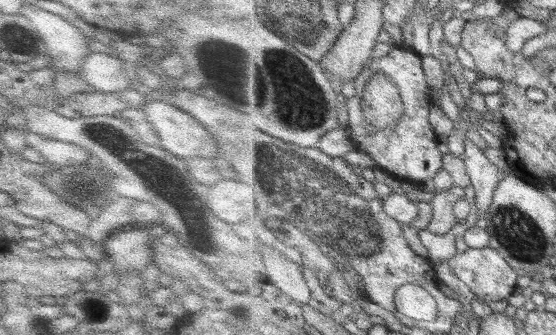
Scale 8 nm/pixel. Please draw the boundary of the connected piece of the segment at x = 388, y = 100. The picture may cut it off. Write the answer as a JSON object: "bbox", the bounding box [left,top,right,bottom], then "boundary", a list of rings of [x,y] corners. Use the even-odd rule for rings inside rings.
{"bbox":[363,72,405,130],"boundary":[[[377,72],[367,82],[364,97],[363,109],[373,127],[393,130],[405,115],[401,90],[395,80],[385,72]]]}

